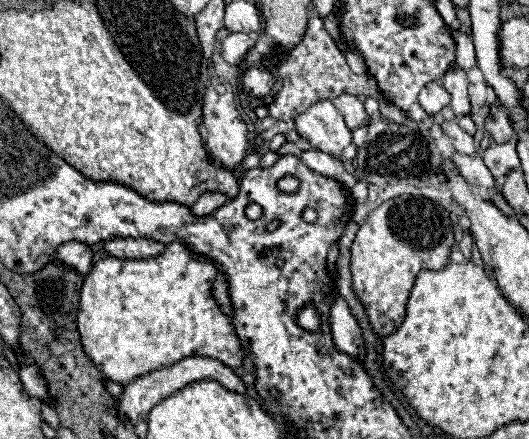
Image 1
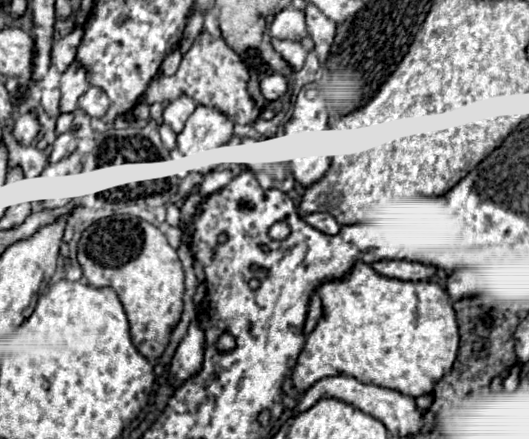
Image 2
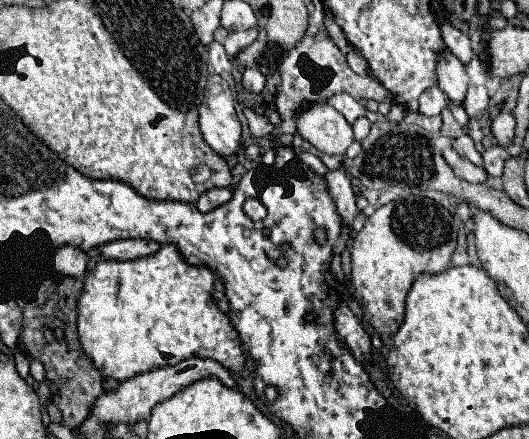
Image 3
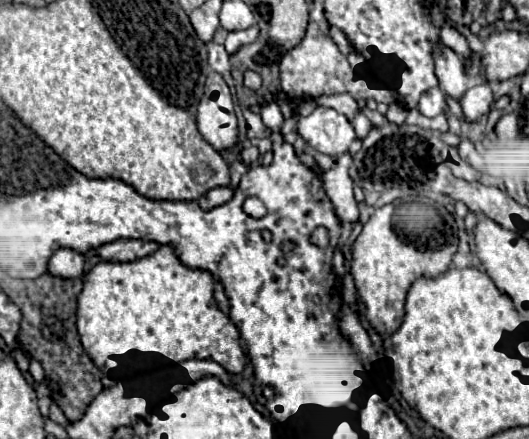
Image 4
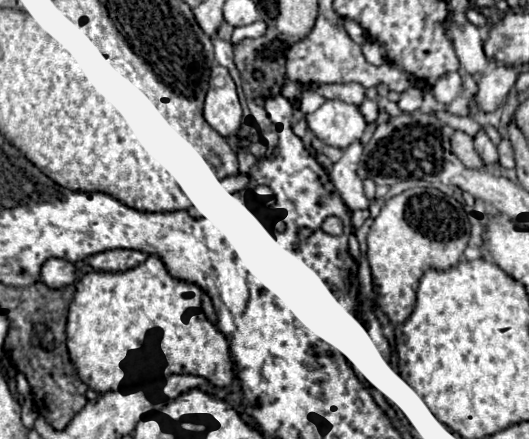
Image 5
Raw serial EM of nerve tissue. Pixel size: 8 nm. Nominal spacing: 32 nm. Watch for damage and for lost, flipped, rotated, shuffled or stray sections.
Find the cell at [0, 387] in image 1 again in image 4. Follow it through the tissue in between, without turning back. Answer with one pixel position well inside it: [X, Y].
[8, 412]

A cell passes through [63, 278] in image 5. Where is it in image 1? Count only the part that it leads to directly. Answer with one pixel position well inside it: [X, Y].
[76, 254]

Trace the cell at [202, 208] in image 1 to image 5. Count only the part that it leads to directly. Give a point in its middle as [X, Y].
[230, 185]

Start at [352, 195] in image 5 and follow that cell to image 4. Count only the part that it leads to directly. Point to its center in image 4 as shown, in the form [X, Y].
[336, 182]

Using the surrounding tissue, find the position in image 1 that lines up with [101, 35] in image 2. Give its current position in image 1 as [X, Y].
[425, 32]

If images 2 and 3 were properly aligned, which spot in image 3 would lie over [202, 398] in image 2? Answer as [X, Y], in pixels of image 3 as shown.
[335, 372]

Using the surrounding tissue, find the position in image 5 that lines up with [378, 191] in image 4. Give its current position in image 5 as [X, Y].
[387, 182]

